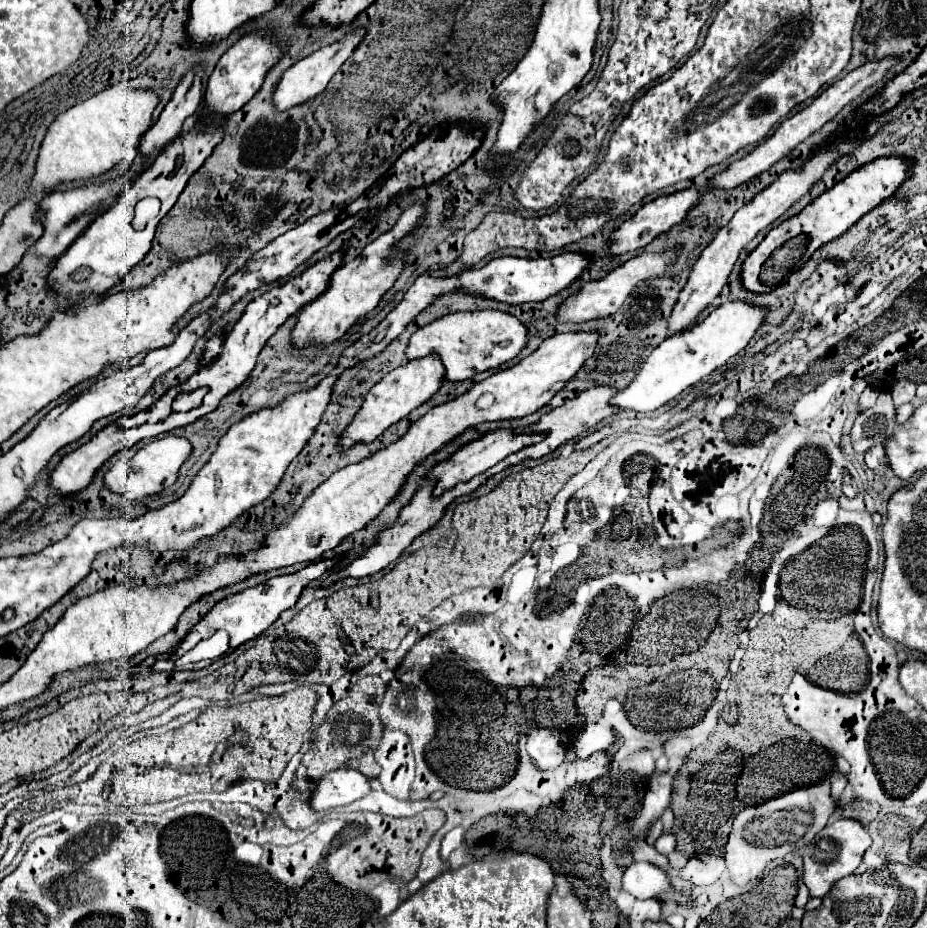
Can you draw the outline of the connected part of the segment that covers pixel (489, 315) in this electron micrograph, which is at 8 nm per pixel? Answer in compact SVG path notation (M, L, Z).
M497 310L483 312L453 312L449 316L437 318L431 324L419 328L405 350L407 360L425 358L427 354L437 354L445 366L445 382L471 380L475 374L485 370L495 370L497 366L513 360L527 344L527 328L511 314Z

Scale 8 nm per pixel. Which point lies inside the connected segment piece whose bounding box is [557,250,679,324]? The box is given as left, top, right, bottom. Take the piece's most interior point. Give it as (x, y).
(598, 299)

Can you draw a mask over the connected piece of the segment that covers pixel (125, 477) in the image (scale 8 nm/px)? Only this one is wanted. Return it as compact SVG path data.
M177 436L157 438L149 444L145 444L129 462L121 460L121 462L113 464L109 468L109 472L103 476L103 484L109 492L121 494L127 500L139 500L139 498L145 498L145 496L159 494L163 488L175 484L177 472L179 472L181 464L187 460L189 454L191 454L189 440L177 438Z

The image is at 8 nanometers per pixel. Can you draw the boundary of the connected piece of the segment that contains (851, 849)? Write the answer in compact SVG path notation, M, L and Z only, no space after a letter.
M837 818L827 824L805 848L803 848L803 884L809 888L809 896L823 898L835 882L855 872L861 864L865 850L871 846L871 836L857 820Z

